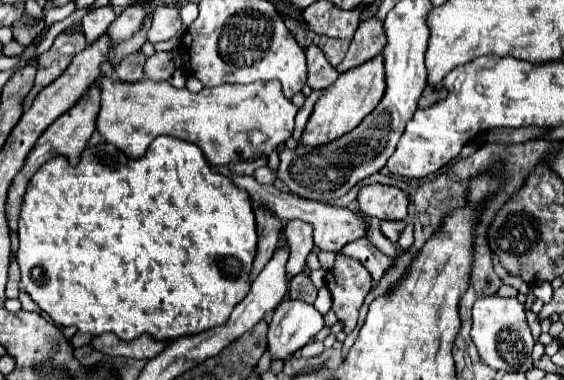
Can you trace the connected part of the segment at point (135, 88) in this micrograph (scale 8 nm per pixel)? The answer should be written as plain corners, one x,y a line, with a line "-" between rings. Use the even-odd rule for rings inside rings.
115,77
101,79
101,111
97,129
105,141
117,145
127,157
139,159
145,155
149,143
159,135
173,135
195,143
215,167
255,161
269,157
293,133
297,107
283,95
279,81
255,81
249,85
219,85
191,93
189,89
175,89
167,81
141,79
135,83
115,81
-
261,131
265,141
253,145
249,135

